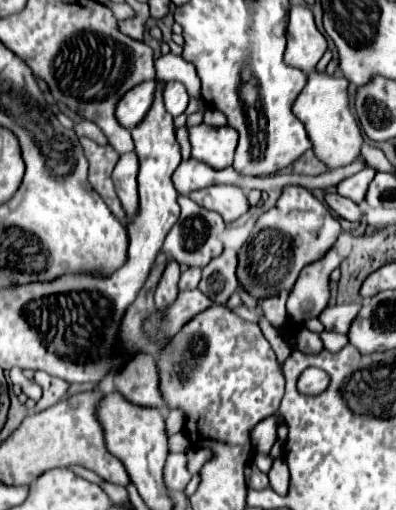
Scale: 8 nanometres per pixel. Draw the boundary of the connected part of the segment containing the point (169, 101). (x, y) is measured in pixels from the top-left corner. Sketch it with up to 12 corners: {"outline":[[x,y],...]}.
{"outline":[[178,81],[164,85],[164,105],[172,117],[188,107],[186,87]]}

